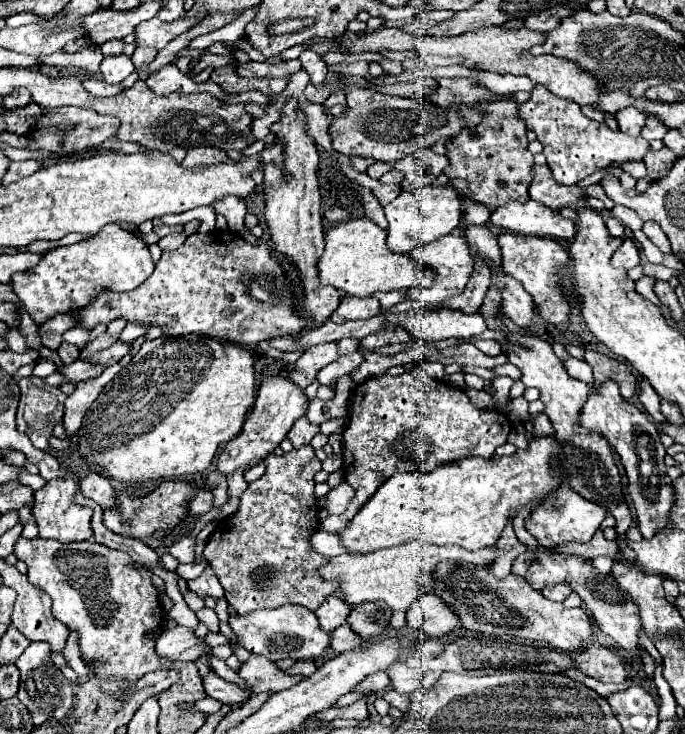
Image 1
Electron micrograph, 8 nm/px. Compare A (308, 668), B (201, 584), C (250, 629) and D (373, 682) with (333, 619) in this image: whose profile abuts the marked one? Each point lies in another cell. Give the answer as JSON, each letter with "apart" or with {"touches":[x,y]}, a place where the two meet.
{"A":"apart","B":"apart","C":{"touches":[319,622]},"D":"apart"}

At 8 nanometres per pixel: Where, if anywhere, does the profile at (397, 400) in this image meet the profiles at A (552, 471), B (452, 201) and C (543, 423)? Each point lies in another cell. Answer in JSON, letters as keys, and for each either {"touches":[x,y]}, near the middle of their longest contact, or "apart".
{"A":{"touches":[412,471]},"B":"apart","C":"apart"}

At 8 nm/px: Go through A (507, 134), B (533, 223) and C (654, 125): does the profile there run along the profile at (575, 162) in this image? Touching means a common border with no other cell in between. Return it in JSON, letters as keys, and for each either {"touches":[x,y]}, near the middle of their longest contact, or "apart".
{"A":{"touches":[520,118]},"B":"apart","C":{"touches":[644,138]}}

